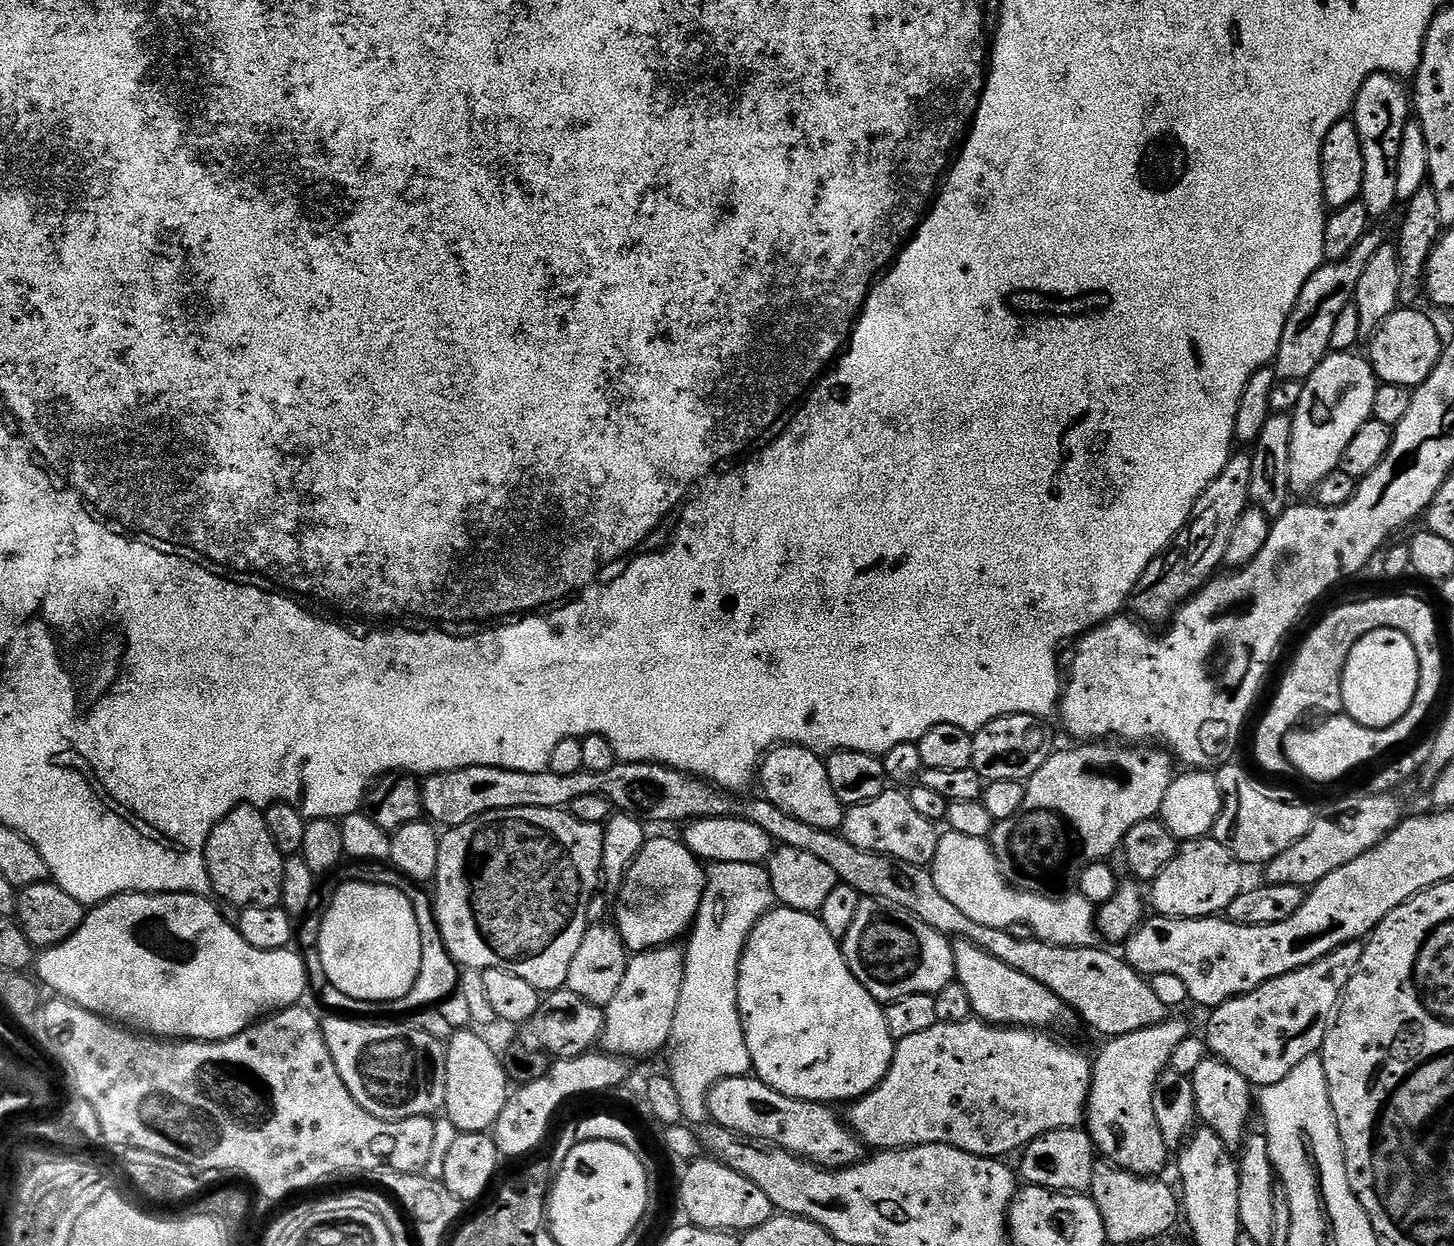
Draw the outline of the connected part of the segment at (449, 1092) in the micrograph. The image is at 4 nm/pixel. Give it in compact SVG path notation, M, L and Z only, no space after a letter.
M456 1030L447 1041L446 1098L443 1115L454 1122L457 1133L488 1132L495 1129L498 1114L510 1095L510 1081L501 1057L479 1036L476 1030Z

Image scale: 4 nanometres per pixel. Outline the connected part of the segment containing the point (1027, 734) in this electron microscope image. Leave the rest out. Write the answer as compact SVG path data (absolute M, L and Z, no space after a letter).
M1025 712L994 718L972 737L974 742L972 769L985 782L1007 780L1027 782L1052 757L1054 751L1052 736L1044 724L1047 723L1041 717L1028 716Z

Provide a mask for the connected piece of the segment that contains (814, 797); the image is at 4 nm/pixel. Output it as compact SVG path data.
M781 744L765 755L758 769L758 784L764 787L763 799L774 802L790 818L806 822L806 826L836 832L843 825L846 805L838 802L830 786L821 753L812 752L802 744Z

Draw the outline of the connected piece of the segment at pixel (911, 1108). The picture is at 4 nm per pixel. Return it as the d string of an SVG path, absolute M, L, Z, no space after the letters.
M973 1018L966 1022L954 1022L953 1024L942 1024L937 1022L930 1026L930 1030L922 1030L922 1034L914 1034L910 1038L902 1038L896 1041L894 1058L890 1062L890 1070L886 1078L878 1087L866 1094L861 1100L851 1101L852 1108L846 1115L846 1123L865 1145L868 1144L872 1150L895 1150L898 1148L917 1148L918 1146L952 1146L958 1150L966 1150L966 1154L975 1156L990 1156L993 1158L1008 1158L1011 1152L1019 1153L1028 1147L1028 1143L1050 1130L1062 1130L1063 1128L1079 1128L1085 1123L1086 1109L1088 1106L1088 1095L1092 1085L1093 1061L1088 1060L1084 1052L1076 1048L1063 1048L1056 1040L1051 1040L1049 1033L1044 1030L1033 1030L1030 1028L1018 1028L1015 1026L993 1026L984 1023L979 1018Z

